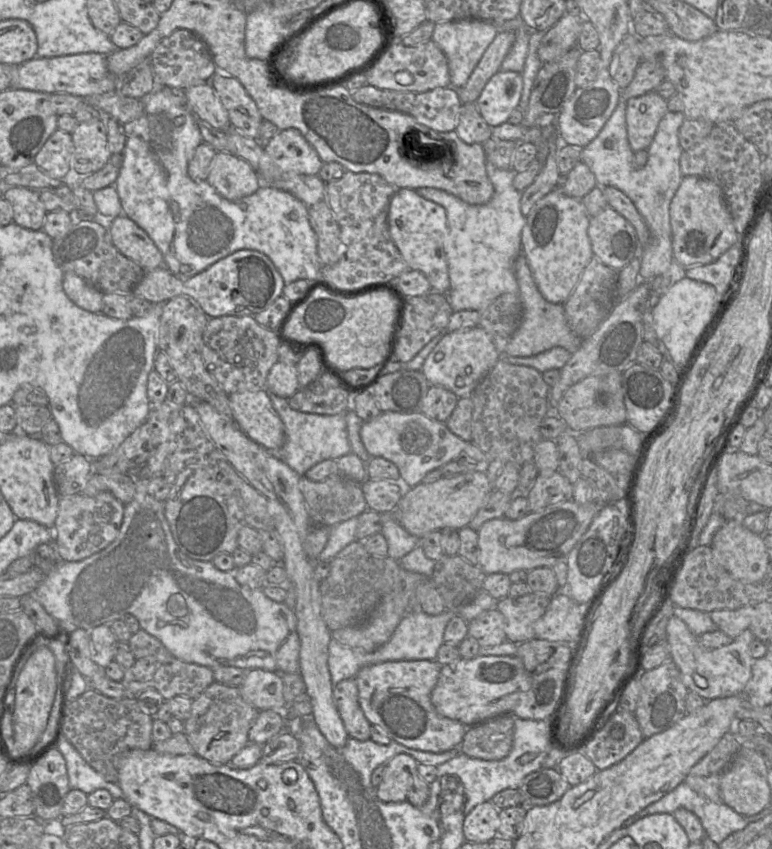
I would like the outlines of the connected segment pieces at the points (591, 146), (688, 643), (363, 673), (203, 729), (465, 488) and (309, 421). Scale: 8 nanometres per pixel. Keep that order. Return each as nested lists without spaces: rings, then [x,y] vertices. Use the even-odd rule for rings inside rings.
[[[620,100],[599,134],[582,148],[580,161],[592,171],[598,186],[612,186],[623,191],[632,200],[645,221],[650,239],[646,245],[642,246],[639,273],[642,281],[650,281],[668,272],[674,261],[669,207],[684,177],[679,164],[683,150],[679,144],[678,132],[686,117],[681,111],[668,111],[662,117],[655,136],[646,149],[648,155],[646,164],[640,169],[635,169],[632,166],[634,151],[627,138],[626,105],[627,101]]]
[[[675,615],[670,618],[666,626],[669,658],[677,665],[683,683],[689,691],[698,693],[706,700],[743,693],[752,676],[754,659],[750,654],[750,644],[754,639],[754,634],[746,629],[730,644],[715,649],[707,649],[700,644],[698,637],[691,632],[688,626]]]
[[[435,660],[389,661],[363,667],[354,680],[366,719],[379,726],[392,742],[413,750],[442,753],[460,746],[467,727],[441,716],[430,699],[440,667]]]
[[[214,682],[193,699],[191,715],[184,722],[184,732],[195,755],[214,765],[228,764],[249,742],[248,733],[260,710],[242,697],[239,687]]]
[[[482,469],[442,477],[430,484],[419,483],[411,487],[402,495],[397,507],[390,514],[408,533],[420,539],[432,531],[445,528],[459,530],[467,527],[492,491],[487,475]]]
[[[270,394],[270,398],[285,432],[285,442],[277,451],[277,456],[301,477],[305,477],[305,473],[319,462],[337,460],[352,452],[348,439],[346,412],[335,415],[305,413],[292,409],[285,398],[275,394]]]

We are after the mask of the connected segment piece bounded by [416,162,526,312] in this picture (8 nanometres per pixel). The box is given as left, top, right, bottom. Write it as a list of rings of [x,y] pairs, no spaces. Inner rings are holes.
[[[486,162],[486,172],[494,187],[494,194],[484,205],[471,205],[445,191],[436,188],[418,188],[421,197],[441,205],[447,216],[446,260],[450,280],[448,298],[453,311],[484,310],[502,294],[518,294],[519,286],[514,273],[514,261],[521,251],[521,232],[526,216],[521,213],[521,192],[515,189],[513,169],[503,170]]]

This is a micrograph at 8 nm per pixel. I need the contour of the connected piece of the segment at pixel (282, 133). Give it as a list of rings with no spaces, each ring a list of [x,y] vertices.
[[[295,128],[280,130],[264,143],[264,152],[285,172],[316,176],[324,164],[316,150]]]

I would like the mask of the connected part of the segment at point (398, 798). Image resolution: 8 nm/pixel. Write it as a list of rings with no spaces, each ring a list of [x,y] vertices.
[[[407,754],[393,757],[387,764],[382,782],[377,788],[377,796],[384,803],[398,803],[407,800],[415,775],[418,775],[418,762]]]

